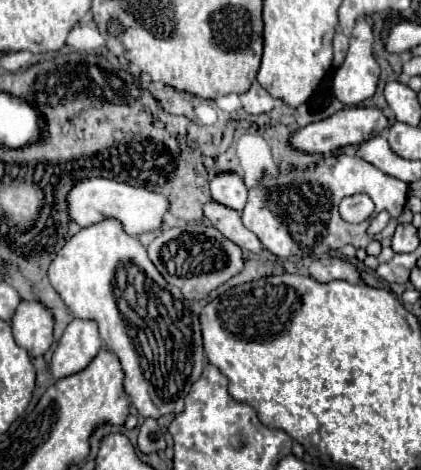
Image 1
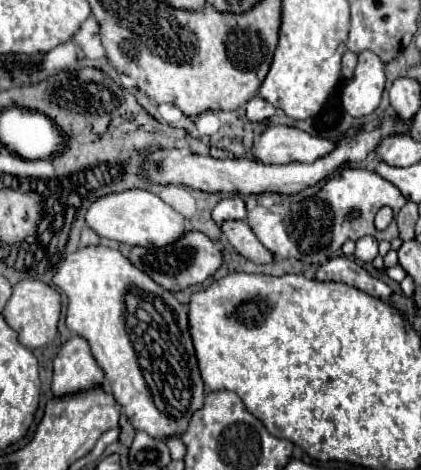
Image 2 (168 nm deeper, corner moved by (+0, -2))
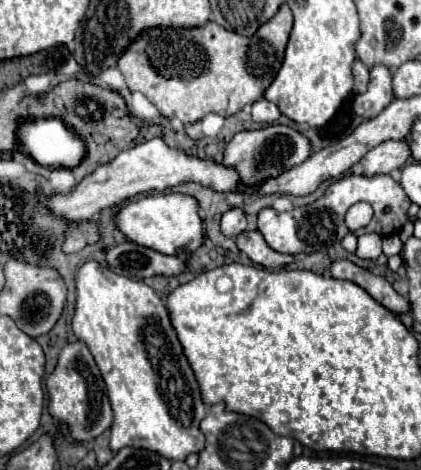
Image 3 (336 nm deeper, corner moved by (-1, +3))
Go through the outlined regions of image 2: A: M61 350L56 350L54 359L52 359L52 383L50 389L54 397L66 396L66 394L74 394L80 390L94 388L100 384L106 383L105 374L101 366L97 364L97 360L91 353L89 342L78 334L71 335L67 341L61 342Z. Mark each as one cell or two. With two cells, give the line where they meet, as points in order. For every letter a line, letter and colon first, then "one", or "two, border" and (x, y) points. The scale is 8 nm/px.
A: one

